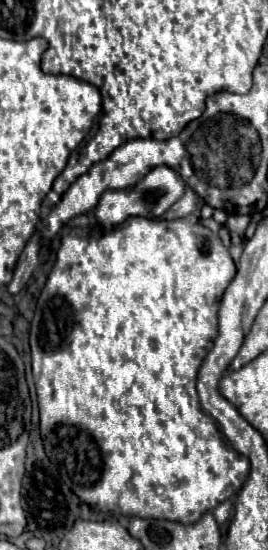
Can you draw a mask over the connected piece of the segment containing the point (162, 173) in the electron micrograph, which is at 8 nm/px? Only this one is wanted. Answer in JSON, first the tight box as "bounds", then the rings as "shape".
{"bounds":[94,166,196,228],"shape":[[[156,166],[138,184],[128,186],[124,190],[104,192],[94,214],[98,214],[100,224],[108,224],[108,228],[112,228],[116,224],[122,224],[130,216],[168,218],[168,220],[182,218],[194,210],[194,202],[196,202],[196,194],[192,192],[192,188],[188,188],[188,184],[182,180],[182,176],[176,170],[168,166]]]}

